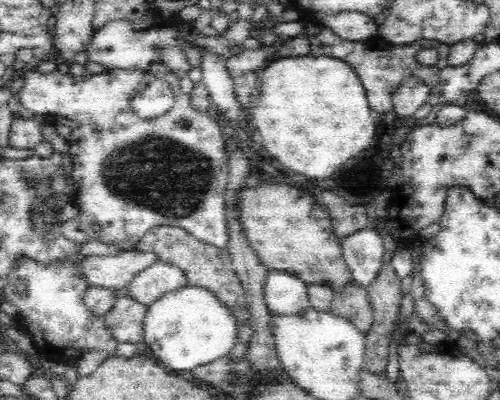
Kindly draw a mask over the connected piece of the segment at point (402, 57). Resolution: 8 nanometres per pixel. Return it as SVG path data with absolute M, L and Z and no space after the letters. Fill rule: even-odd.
M322 26L312 27L307 31L307 35L311 37L311 49L309 49L309 53L311 53L312 56L331 56L332 58L343 60L354 68L355 73L357 73L365 88L369 107L372 111L376 111L379 116L391 111L393 94L397 92L402 81L407 76L413 75L417 77L417 79L420 79L420 81L425 82L425 84L429 86L429 89L433 89L433 87L439 83L440 71L448 66L450 45L437 40L420 39L412 44L401 46L391 45L390 48L386 50L369 47L369 45L366 45L364 42L352 42L343 39L329 28ZM427 47L435 48L438 53L437 63L431 66L425 66L415 58L418 51Z

